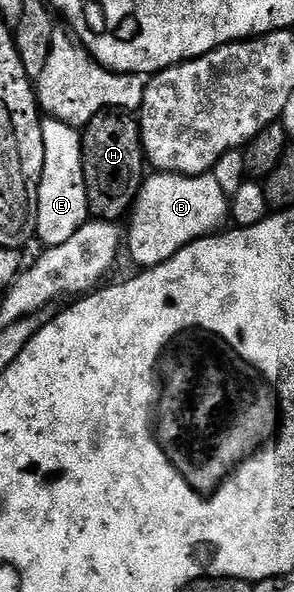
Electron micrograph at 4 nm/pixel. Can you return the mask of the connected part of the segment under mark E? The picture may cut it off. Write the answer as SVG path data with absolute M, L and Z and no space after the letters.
M49 117L44 122L44 147L46 160L42 168L42 180L38 188L38 228L36 238L44 241L45 247L66 244L78 228L89 221L86 180L82 152L82 134L75 126L68 126L57 118Z

